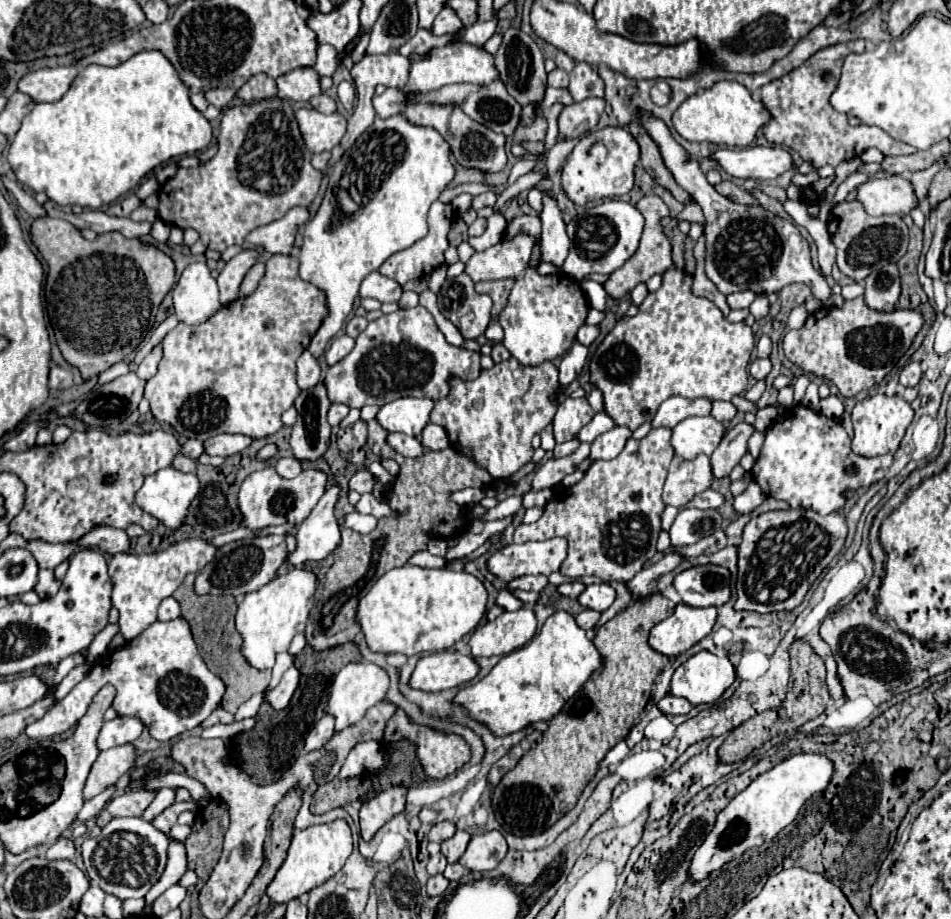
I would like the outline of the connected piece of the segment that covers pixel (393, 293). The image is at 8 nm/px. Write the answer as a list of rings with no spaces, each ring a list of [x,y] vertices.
[[[380,272],[368,274],[360,286],[360,298],[374,298],[380,302],[398,302],[401,296],[402,286],[396,280],[382,276]]]

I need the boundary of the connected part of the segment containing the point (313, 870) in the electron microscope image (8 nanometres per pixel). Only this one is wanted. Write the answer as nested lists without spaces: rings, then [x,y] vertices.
[[[334,820],[330,824],[316,824],[304,829],[293,830],[292,844],[288,848],[288,856],[284,864],[280,866],[276,878],[268,886],[266,894],[272,902],[290,902],[312,888],[324,884],[328,878],[332,878],[348,860],[352,854],[352,830],[346,820]]]

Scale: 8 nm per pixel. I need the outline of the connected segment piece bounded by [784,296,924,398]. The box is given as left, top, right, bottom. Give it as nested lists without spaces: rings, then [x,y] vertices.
[[[858,296],[840,308],[820,308],[808,316],[804,328],[788,330],[784,336],[784,354],[804,372],[828,378],[838,386],[842,396],[852,398],[884,380],[900,356],[912,346],[922,322],[924,318],[918,310],[898,308],[894,312],[874,312]]]

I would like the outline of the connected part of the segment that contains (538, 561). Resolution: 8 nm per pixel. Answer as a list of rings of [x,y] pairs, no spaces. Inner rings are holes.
[[[550,538],[544,542],[524,542],[508,544],[496,550],[488,560],[488,570],[510,582],[526,574],[544,574],[550,576],[558,572],[566,558],[568,544],[562,538]]]

